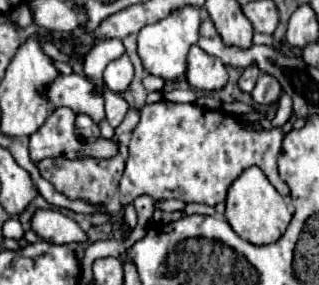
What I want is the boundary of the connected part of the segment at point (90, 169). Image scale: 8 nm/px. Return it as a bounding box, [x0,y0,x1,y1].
[37,143,128,204]

